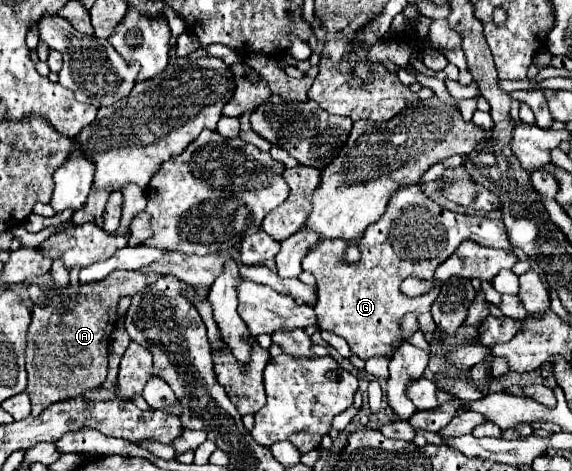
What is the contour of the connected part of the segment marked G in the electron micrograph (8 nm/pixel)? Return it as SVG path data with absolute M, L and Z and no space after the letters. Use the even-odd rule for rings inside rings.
M405 186L397 190L383 216L367 226L359 238L361 258L357 264L343 262L343 242L339 242L339 238L325 238L303 258L303 270L317 278L315 314L319 328L343 336L349 342L351 352L363 360L393 354L391 344L401 340L399 318L407 312L417 316L421 332L435 332L437 326L429 310L439 292L431 290L417 298L405 298L399 286L409 276L433 280L435 268L445 262L463 240L473 240L487 248L513 250L501 220L445 210L429 200L419 186Z

